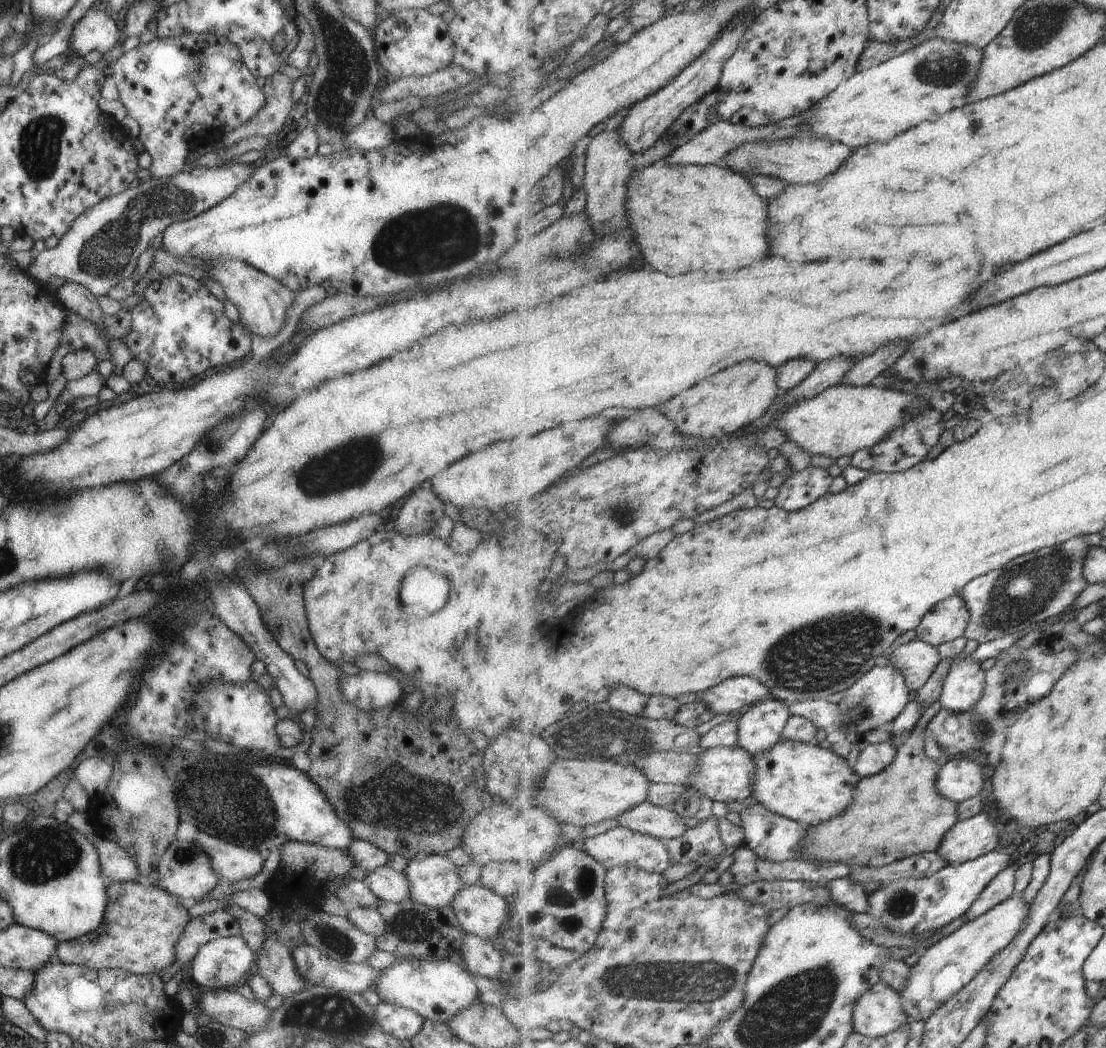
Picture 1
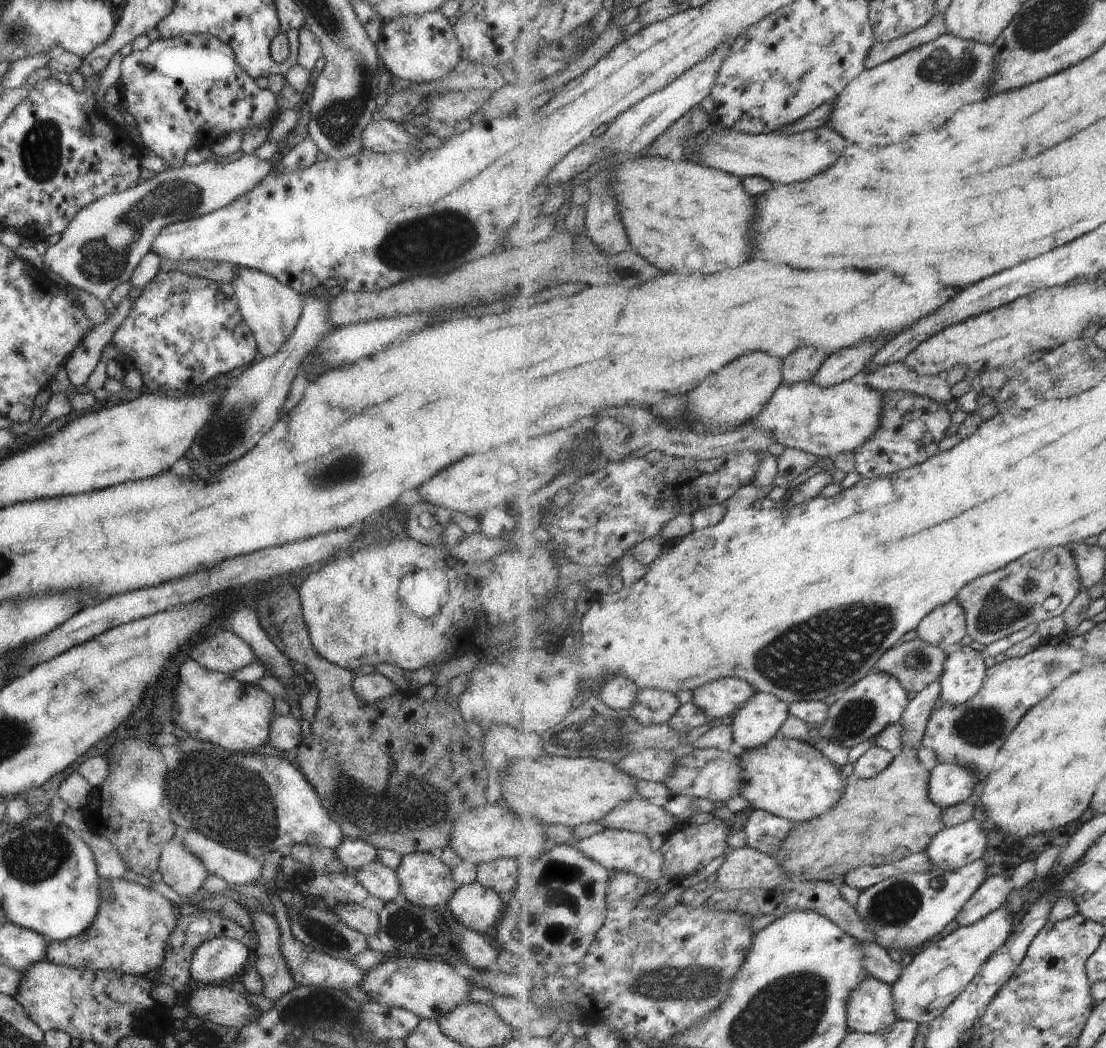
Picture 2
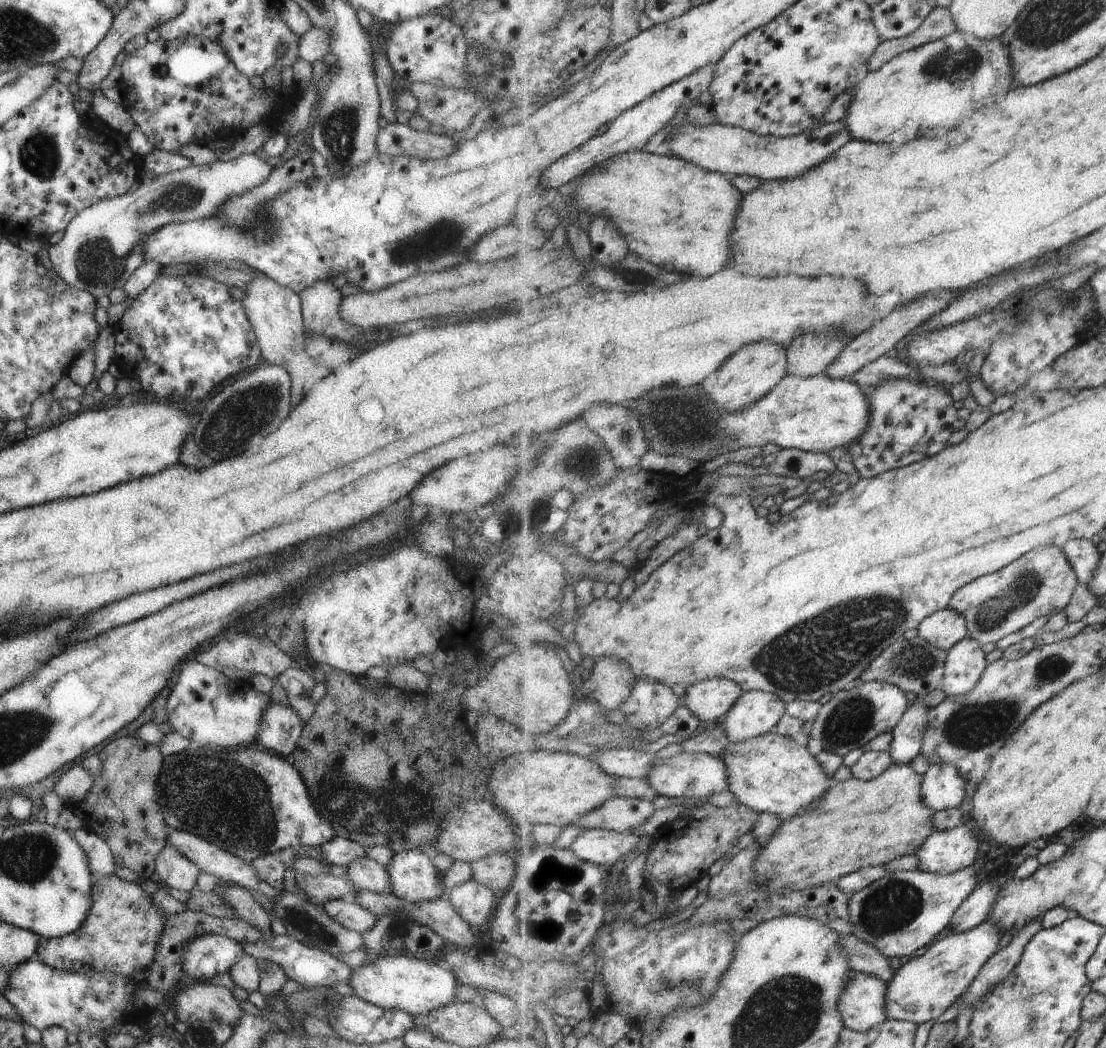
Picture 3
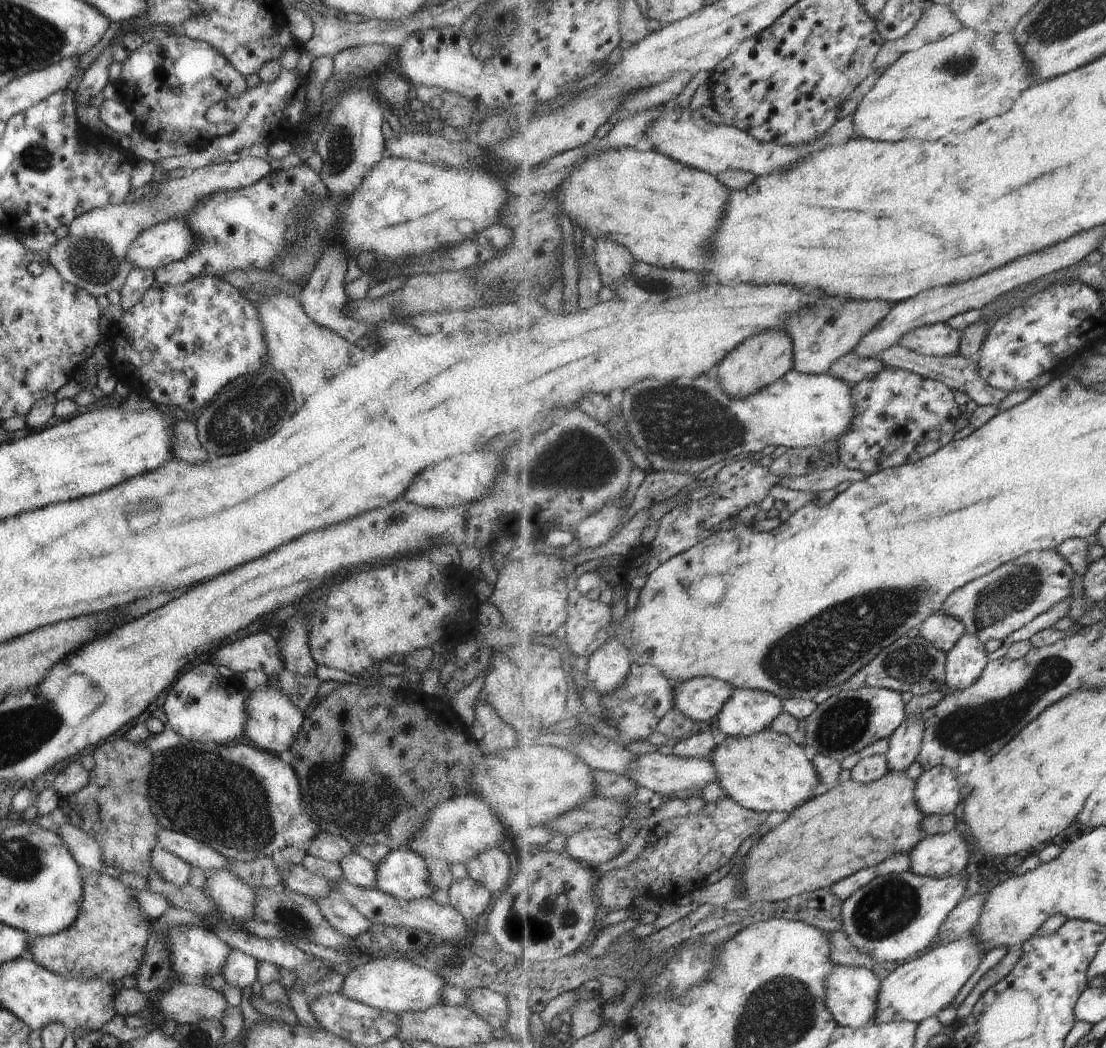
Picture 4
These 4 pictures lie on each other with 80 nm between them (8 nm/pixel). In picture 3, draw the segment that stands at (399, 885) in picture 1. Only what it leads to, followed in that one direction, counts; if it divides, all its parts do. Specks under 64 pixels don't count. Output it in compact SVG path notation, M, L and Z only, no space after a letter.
M363 856L346 864L346 877L356 887L374 893L391 893L390 881L383 865Z

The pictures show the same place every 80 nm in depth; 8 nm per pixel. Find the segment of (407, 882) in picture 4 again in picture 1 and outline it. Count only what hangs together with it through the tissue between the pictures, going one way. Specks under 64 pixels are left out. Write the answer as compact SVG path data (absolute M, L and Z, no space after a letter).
M443 854L411 857L403 870L403 874L408 882L409 900L422 904L427 908L446 907L450 904L453 895L463 887L458 875L458 867Z

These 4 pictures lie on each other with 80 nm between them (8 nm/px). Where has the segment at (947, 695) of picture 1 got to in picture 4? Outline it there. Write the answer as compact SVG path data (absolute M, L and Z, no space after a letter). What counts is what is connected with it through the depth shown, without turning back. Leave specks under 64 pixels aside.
M969 633L964 634L955 648L947 653L947 686L961 691L975 684L990 661L987 654L985 643L980 638Z

